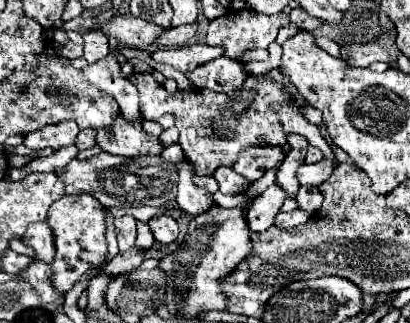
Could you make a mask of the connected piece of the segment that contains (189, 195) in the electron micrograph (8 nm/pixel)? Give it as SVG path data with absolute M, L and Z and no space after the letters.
M182 159L176 163L178 173L180 173L180 181L178 181L178 197L176 203L180 205L180 209L184 209L188 215L196 217L198 213L204 213L206 209L210 209L214 205L212 195L194 185L194 165L188 159Z

